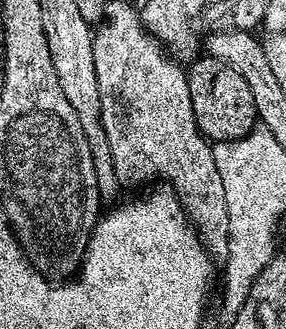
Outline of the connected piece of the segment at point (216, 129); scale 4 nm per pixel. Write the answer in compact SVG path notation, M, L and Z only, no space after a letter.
M209 56L197 57L187 67L186 73L189 93L192 95L193 116L197 128L207 140L218 143L246 137L256 126L254 99L241 74Z

